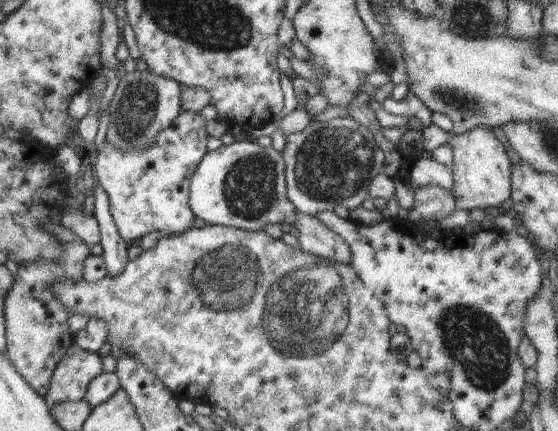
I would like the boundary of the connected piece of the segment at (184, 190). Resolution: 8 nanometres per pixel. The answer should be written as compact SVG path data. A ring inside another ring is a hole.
M182 109L168 128L159 131L151 144L138 152L122 152L109 146L107 139L104 141L94 168L99 184L109 196L114 224L128 247L154 230L168 236L192 228L196 215L189 205L189 186L198 163L208 151L206 121L200 111Z

